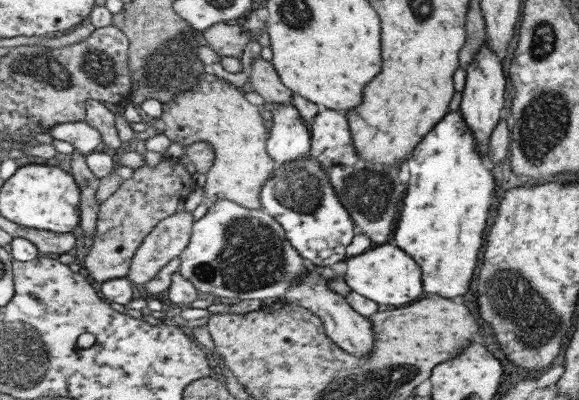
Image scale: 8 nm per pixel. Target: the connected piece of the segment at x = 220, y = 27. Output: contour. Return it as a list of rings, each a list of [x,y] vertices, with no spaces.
[[[247,16],[235,19],[234,25],[217,23],[202,31],[202,37],[207,46],[219,57],[229,56],[229,58],[241,59],[242,50],[249,40],[248,33],[243,26]]]

